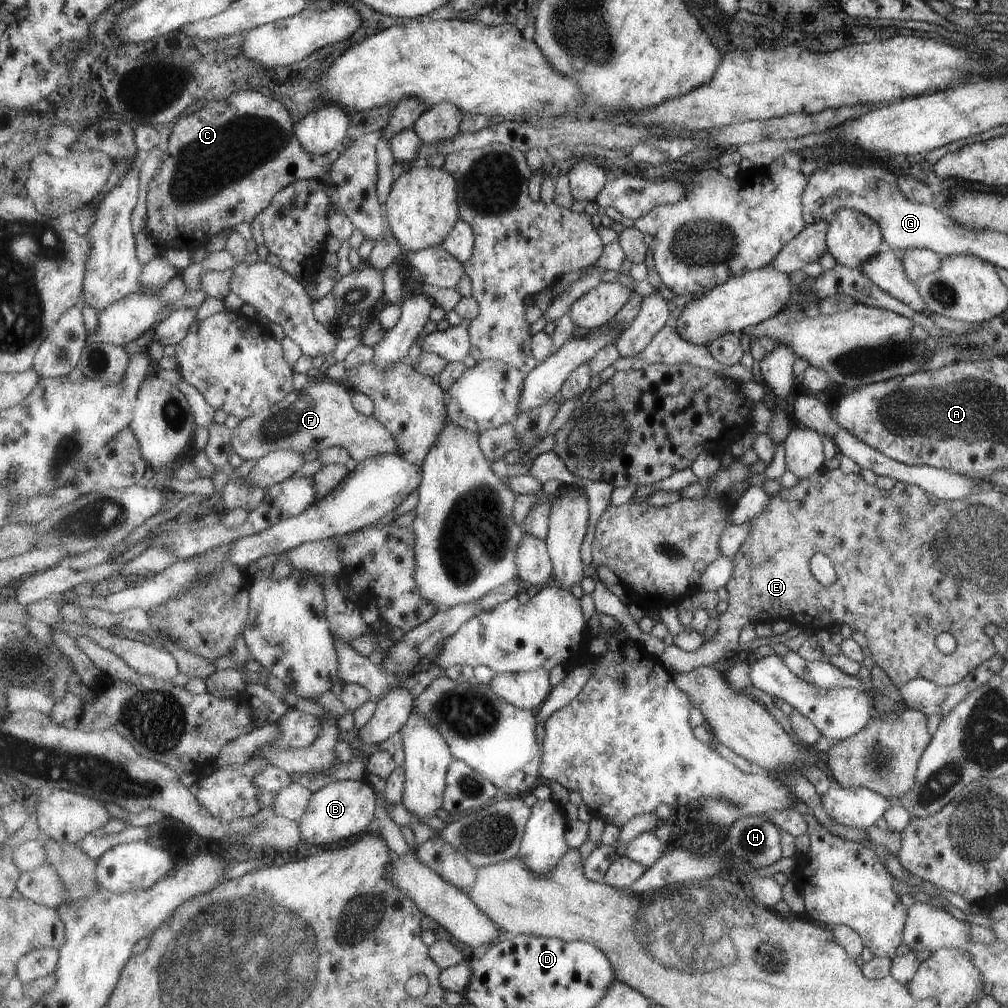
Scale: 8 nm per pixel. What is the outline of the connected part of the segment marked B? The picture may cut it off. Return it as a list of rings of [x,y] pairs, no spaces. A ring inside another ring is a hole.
[[[366,780],[333,781],[313,793],[305,814],[299,821],[302,838],[319,848],[337,840],[349,840],[361,834],[375,818],[375,790]]]

